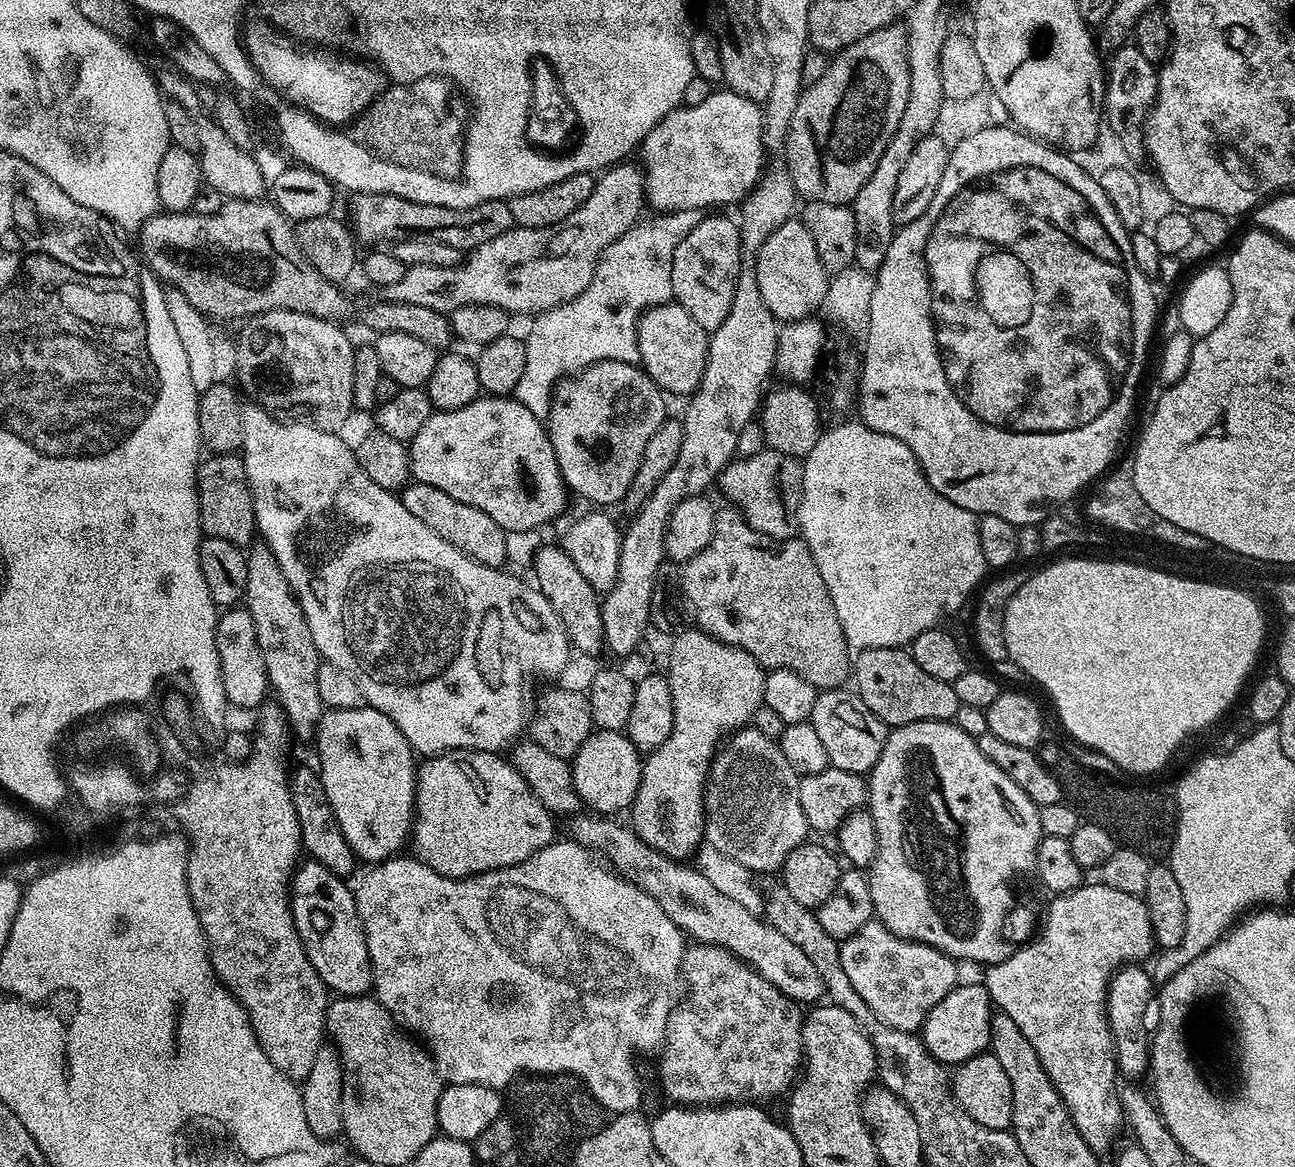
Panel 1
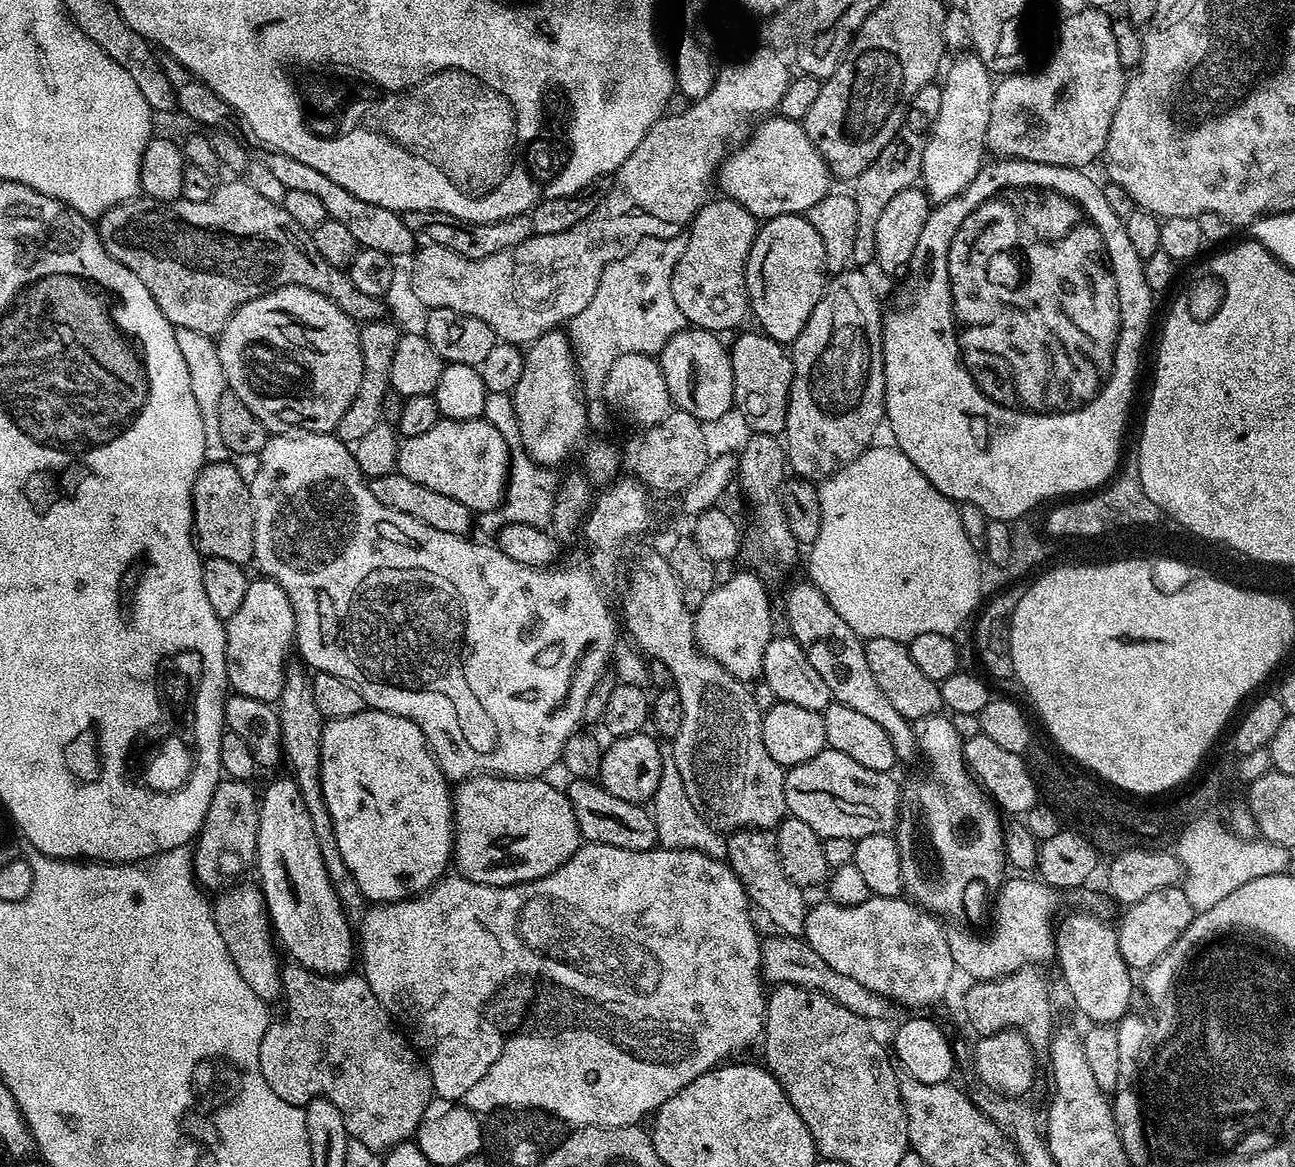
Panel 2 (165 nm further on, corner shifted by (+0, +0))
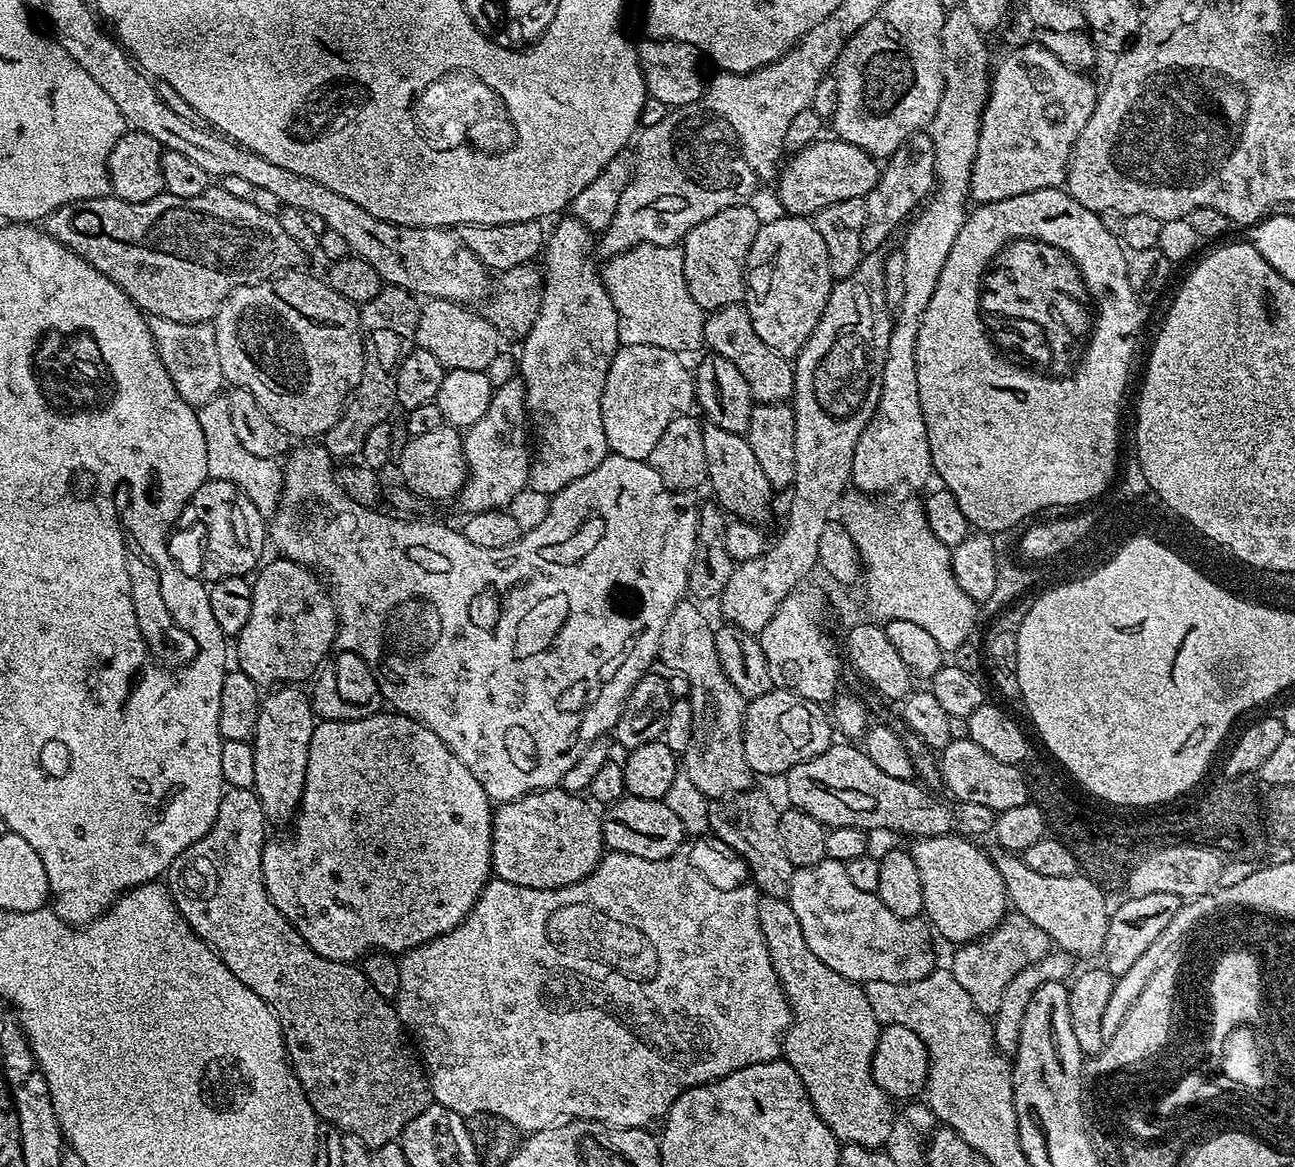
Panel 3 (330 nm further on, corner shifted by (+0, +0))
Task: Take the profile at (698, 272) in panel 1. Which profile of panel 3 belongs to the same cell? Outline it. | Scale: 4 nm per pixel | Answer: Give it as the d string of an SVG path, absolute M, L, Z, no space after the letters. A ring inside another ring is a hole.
M745 202L718 210L714 218L698 222L698 226L685 234L682 241L684 273L690 294L700 308L715 310L743 301L750 246L754 246L754 238L762 223L762 217L752 206Z

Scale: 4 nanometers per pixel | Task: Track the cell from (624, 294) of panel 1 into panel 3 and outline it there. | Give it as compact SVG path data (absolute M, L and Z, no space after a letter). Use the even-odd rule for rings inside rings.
M639 244L611 257L602 275L614 308L618 310L621 345L658 346L679 354L704 344L705 309L694 302L684 273L684 249L680 246Z

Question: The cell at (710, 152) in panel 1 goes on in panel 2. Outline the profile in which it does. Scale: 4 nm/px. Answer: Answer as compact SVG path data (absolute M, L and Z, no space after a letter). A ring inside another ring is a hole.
M779 114L761 119L748 139L725 155L718 173L718 188L724 191L721 193L727 199L746 206L746 210L750 210L750 214L754 214L761 221L772 220L775 216L808 213L814 202L822 202L822 198L826 198L828 193L833 191L832 183L833 174L814 142L806 134L803 123L799 120L788 120Z

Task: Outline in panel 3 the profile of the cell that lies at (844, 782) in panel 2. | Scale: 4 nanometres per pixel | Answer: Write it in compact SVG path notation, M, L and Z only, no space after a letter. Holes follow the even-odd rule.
M833 742L828 749L806 762L791 768L788 780L788 801L793 808L818 818L825 829L838 826L858 826L869 834L879 828L888 832L901 832L907 838L922 836L946 836L957 824L959 831L969 838L979 832L991 833L996 825L996 812L974 802L960 804L951 812L940 800L927 796L919 783L902 778L890 778L882 774L874 762L864 753L863 747L856 748L852 742ZM844 743L844 744L840 744ZM917 784L917 785L916 785Z

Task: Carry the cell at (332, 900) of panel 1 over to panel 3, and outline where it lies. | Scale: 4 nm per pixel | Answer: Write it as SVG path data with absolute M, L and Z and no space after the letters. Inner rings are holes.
M276 686L263 697L258 710L256 728L252 731L250 743L254 750L254 791L262 802L265 821L280 824L295 817L306 782L306 766L310 758L310 738L314 734L318 720L312 711L309 693L300 686Z

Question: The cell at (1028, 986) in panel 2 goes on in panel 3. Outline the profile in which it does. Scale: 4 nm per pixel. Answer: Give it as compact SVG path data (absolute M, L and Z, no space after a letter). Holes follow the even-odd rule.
M1009 911L1004 921L992 932L988 932L980 940L972 940L969 944L961 944L952 956L950 970L954 978L962 985L962 990L970 994L974 1006L986 1014L994 1014L998 1006L1002 1006L1002 993L1010 978L1014 978L1020 970L1026 970L1034 962L1046 958L1048 952L1053 951L1052 939L1042 930L1042 926L1034 926L1030 918L1021 912Z

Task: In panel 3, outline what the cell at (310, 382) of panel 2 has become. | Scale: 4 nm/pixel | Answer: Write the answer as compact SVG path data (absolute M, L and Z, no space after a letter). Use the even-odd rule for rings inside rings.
M289 270L281 275L272 277L271 280L259 280L256 284L243 284L233 288L228 297L222 301L214 317L216 330L216 345L218 346L218 362L222 362L222 374L225 381L232 388L245 388L254 394L254 402L270 414L272 421L281 430L288 433L289 437L316 436L328 432L334 422L338 422L341 412L352 392L360 384L362 370L364 369L364 338L360 331L360 314L357 305L351 304L342 294L338 294L323 279L316 276L307 276L304 270Z

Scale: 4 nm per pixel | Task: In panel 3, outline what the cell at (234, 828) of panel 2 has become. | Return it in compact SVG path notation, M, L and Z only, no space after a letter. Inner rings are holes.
M225 787L222 798L218 802L218 818L214 818L214 826L210 826L210 830L206 830L206 834L202 834L202 838L198 838L190 846L186 846L186 850L182 850L182 854L178 854L178 858L174 858L174 862L167 870L166 887L172 896L172 905L179 910L180 917L192 927L198 939L205 940L219 955L220 960L230 970L230 974L234 974L234 978L238 978L238 982L242 982L242 986L250 986L250 990L254 990L254 994L258 994L258 998L262 998L262 1002L271 1006L284 1035L284 1049L288 1052L288 1063L292 1066L292 1073L298 1078L298 1082L317 1117L323 1123L333 1124L340 1129L341 1133L349 1132L362 1138L362 1142L369 1150L375 1150L399 1141L400 1137L404 1135L404 1128L407 1124L414 1122L414 1118L418 1118L418 1114L422 1114L422 1110L426 1110L429 1104L433 1103L432 1090L425 1069L405 1033L393 1001L389 997L378 994L378 990L374 990L374 986L370 986L363 967L343 960L322 958L314 950L310 950L310 946L300 937L295 926L280 913L278 906L274 906L264 885L262 866L260 865L260 855L266 843L264 827L266 827L266 821L262 802L256 797L255 791L251 788Z

